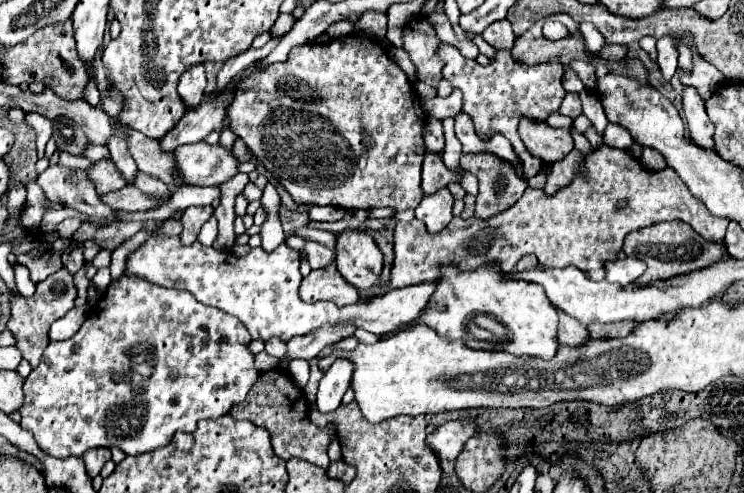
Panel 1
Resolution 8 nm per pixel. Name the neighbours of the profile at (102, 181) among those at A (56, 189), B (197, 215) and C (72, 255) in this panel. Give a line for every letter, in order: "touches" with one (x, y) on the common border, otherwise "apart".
A: touches (94, 184)
B: apart
C: apart

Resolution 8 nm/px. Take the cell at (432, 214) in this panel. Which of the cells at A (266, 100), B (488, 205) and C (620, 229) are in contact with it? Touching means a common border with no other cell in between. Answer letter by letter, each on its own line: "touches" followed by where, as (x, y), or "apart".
A: touches (419, 202)
B: apart
C: touches (424, 225)

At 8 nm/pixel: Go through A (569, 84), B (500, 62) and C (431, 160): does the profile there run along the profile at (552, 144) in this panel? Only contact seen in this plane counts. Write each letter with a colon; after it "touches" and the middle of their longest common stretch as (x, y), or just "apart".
A: apart
B: touches (523, 140)
C: apart

